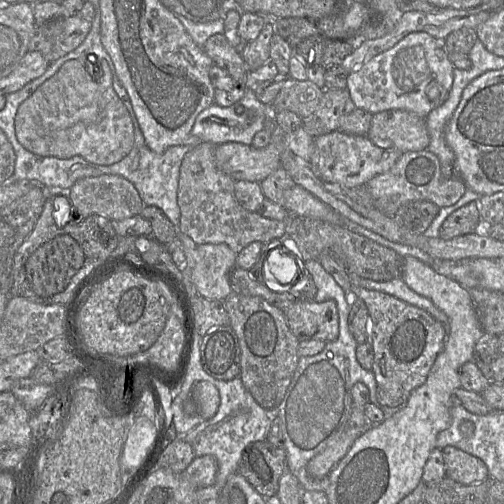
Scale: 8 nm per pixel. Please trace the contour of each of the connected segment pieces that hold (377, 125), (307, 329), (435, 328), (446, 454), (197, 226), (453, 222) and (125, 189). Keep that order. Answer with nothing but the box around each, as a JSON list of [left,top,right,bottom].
[[369,109,430,153],[286,300,339,341],[352,286,446,408],[442,446,489,485],[177,143,289,254],[439,201,484,240],[66,174,145,220]]

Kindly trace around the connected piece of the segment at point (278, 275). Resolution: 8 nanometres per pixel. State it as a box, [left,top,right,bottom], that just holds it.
[264,248,299,289]

